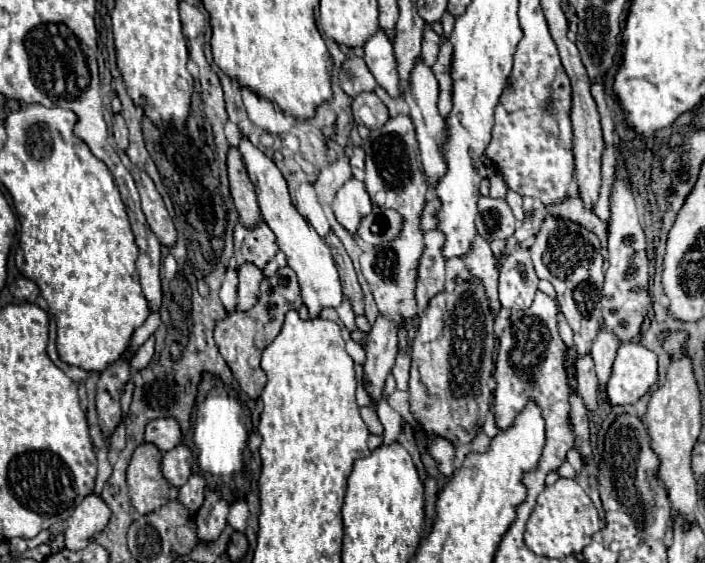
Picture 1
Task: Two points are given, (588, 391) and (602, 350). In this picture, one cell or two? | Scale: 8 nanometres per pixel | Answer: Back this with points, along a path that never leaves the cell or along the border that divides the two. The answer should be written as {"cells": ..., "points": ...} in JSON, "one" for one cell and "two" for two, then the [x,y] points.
{"cells":"two","points":[[590,355],[594,363],[594,370],[596,371],[598,377],[598,388],[600,391]]}

